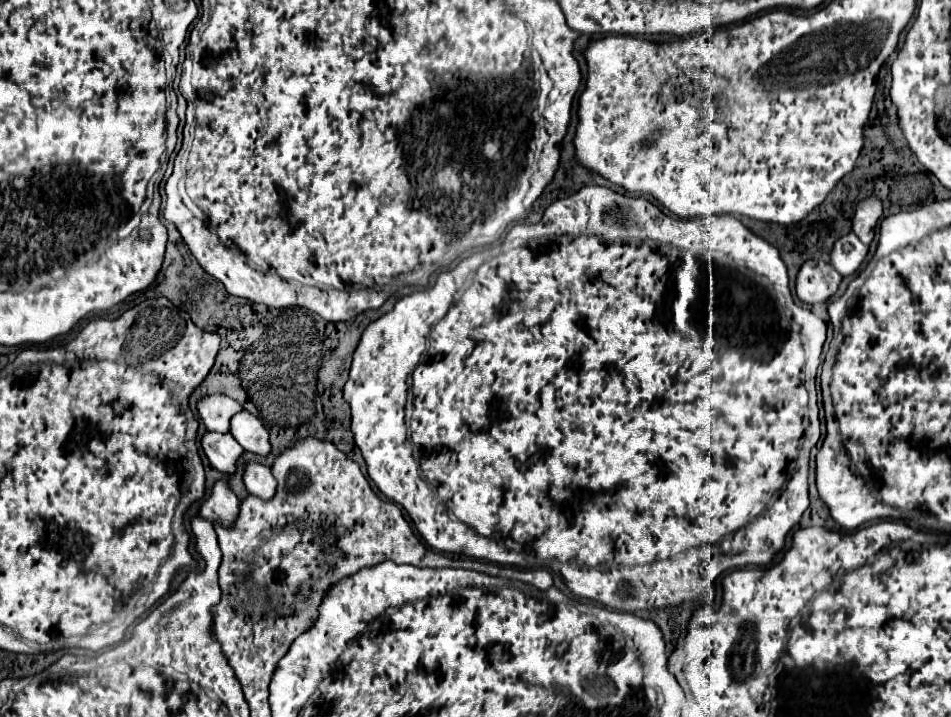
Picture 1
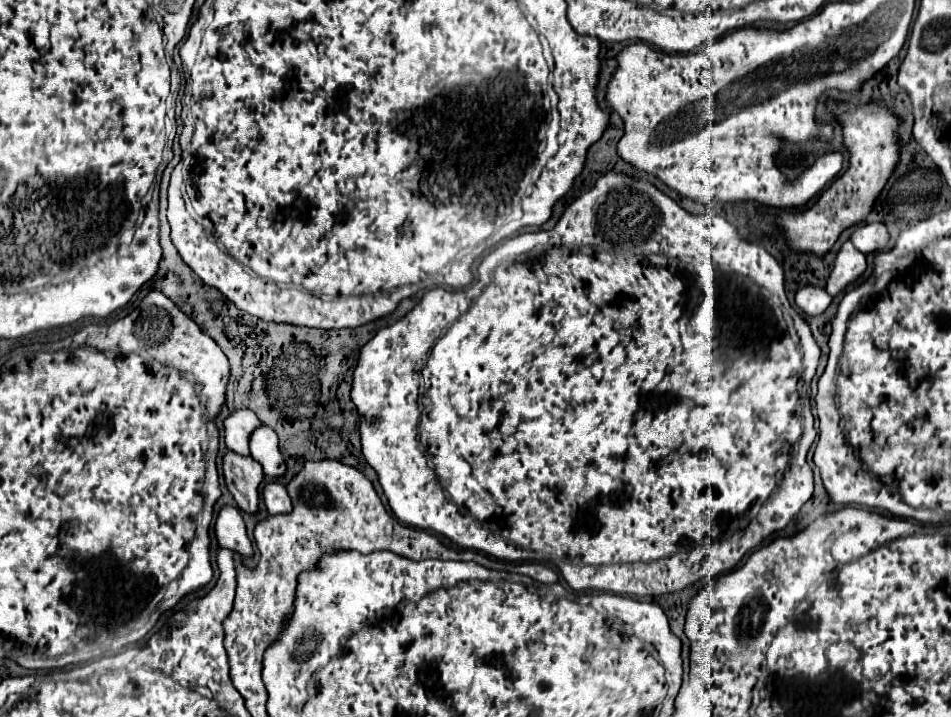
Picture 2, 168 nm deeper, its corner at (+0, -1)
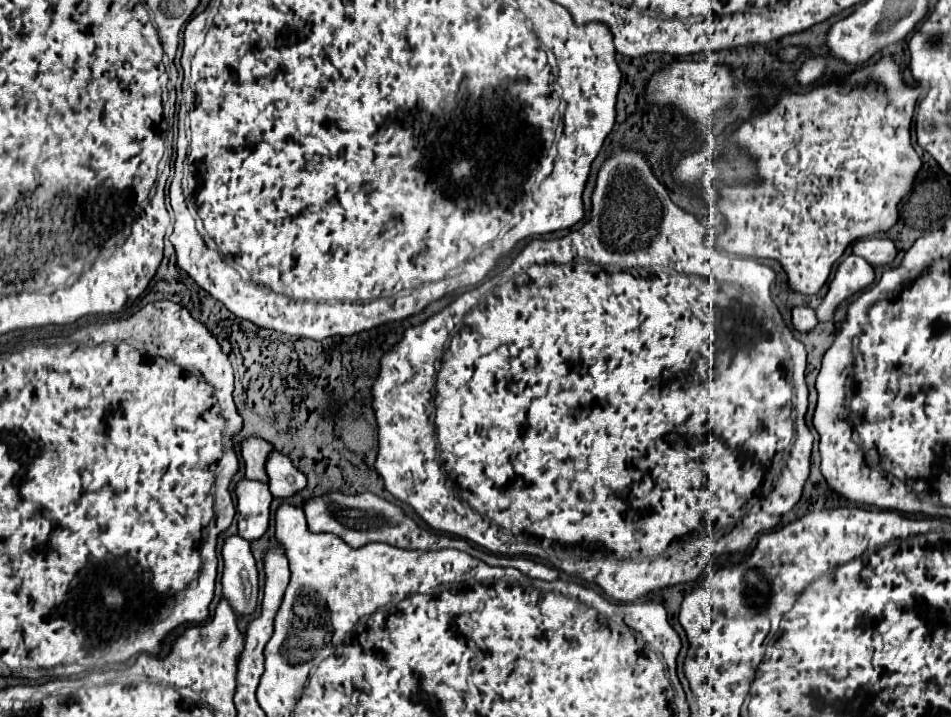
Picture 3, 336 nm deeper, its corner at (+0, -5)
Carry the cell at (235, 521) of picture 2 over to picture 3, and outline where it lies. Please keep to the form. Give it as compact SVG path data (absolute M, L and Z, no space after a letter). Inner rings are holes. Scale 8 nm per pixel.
M239 535L227 537L225 543L223 543L223 549L221 549L221 557L223 557L223 563L225 563L225 569L223 569L223 593L229 597L229 603L237 613L243 613L243 615L253 613L255 599L257 599L257 567L255 567L255 559L251 555L251 549L249 549L249 541L241 539ZM247 585L251 587L249 597L245 595Z

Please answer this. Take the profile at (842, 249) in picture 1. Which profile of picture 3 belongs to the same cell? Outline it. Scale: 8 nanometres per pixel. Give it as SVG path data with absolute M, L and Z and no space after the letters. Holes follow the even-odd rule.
M849 255L847 259L843 259L841 265L837 267L833 281L829 283L829 291L827 291L825 299L817 307L819 321L829 321L833 317L835 307L841 301L849 299L853 293L865 289L873 281L875 281L875 271L865 259L861 259L857 255Z

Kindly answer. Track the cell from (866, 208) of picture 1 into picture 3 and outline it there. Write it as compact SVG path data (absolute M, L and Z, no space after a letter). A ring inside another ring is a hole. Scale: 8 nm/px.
M865 237L853 243L853 253L871 265L885 265L895 259L897 249L887 237Z

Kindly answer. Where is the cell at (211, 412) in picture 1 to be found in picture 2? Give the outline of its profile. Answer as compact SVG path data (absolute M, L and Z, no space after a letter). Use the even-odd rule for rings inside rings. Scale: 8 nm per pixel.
M241 409L231 413L225 419L225 443L231 451L247 457L249 455L249 437L251 433L261 427L257 415L249 409Z

